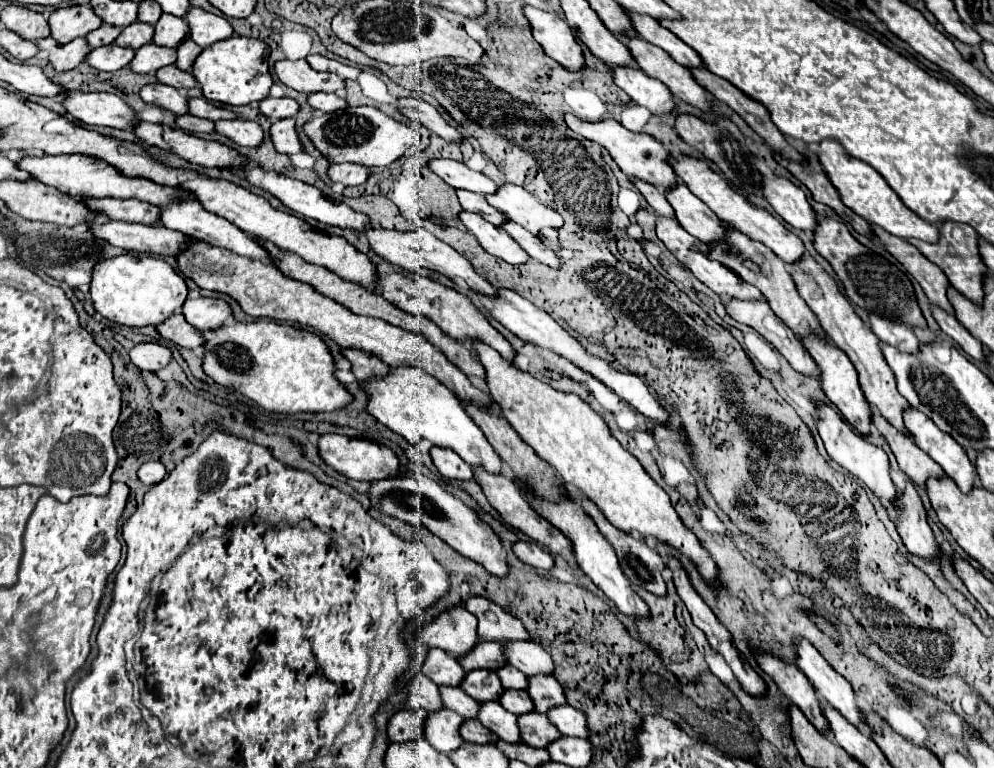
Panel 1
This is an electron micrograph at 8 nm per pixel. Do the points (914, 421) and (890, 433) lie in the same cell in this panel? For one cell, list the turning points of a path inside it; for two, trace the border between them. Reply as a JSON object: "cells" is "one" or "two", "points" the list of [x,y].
{"cells":"two","points":[[905,431],[908,438],[911,438],[912,442],[920,450],[924,451],[924,454],[927,454],[937,465],[943,468],[944,476]]}

